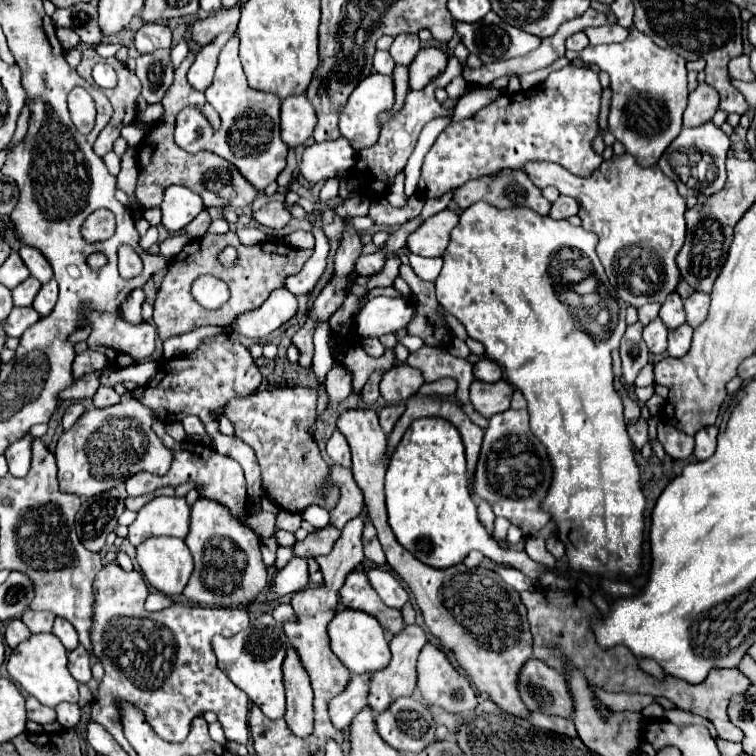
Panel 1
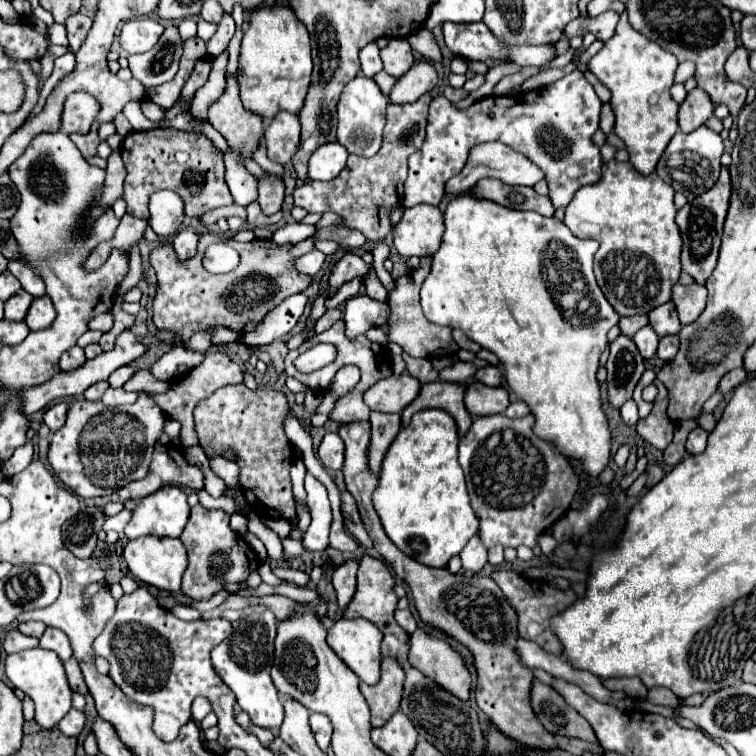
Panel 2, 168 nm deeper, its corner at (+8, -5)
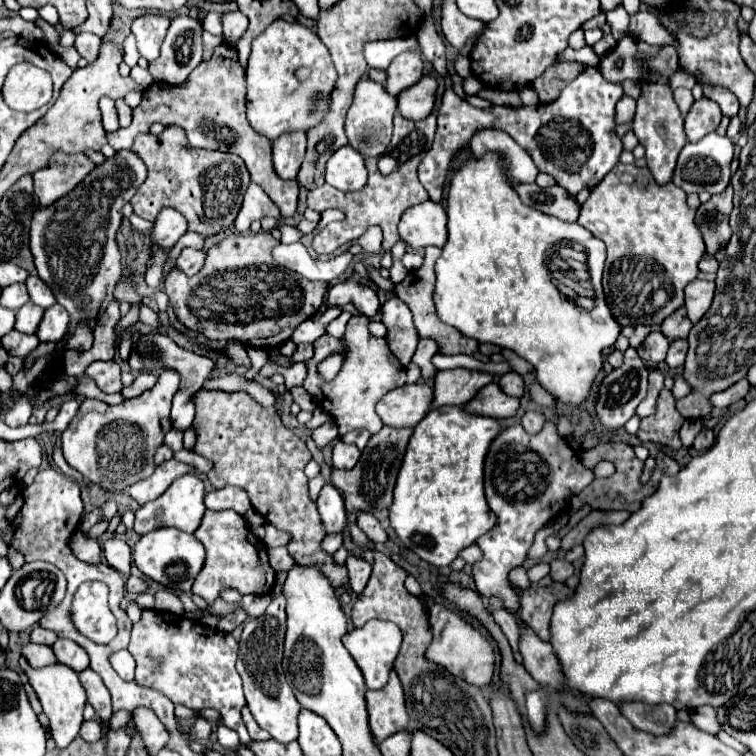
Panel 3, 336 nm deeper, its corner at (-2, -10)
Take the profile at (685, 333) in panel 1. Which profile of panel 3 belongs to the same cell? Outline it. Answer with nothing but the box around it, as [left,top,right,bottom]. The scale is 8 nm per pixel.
[667,340,687,368]

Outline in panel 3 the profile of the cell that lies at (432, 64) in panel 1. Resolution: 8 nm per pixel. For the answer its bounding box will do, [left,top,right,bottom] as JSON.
[397,76,437,120]

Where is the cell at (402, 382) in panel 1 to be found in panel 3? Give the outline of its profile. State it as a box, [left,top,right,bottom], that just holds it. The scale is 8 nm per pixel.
[377,382,433,428]

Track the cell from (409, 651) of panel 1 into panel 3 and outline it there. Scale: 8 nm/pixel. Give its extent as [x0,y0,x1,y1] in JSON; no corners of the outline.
[367,670,409,742]

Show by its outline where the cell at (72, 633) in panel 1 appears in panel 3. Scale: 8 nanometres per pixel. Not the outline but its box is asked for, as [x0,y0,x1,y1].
[53,638,89,672]

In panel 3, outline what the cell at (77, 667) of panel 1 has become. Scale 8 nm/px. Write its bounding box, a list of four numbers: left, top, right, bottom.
[79,668,111,722]

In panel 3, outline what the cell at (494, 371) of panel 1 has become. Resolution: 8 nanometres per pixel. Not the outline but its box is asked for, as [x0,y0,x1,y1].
[499,372,525,398]

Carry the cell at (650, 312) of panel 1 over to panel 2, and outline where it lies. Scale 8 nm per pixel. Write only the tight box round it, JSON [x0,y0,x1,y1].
[619,315,647,337]

